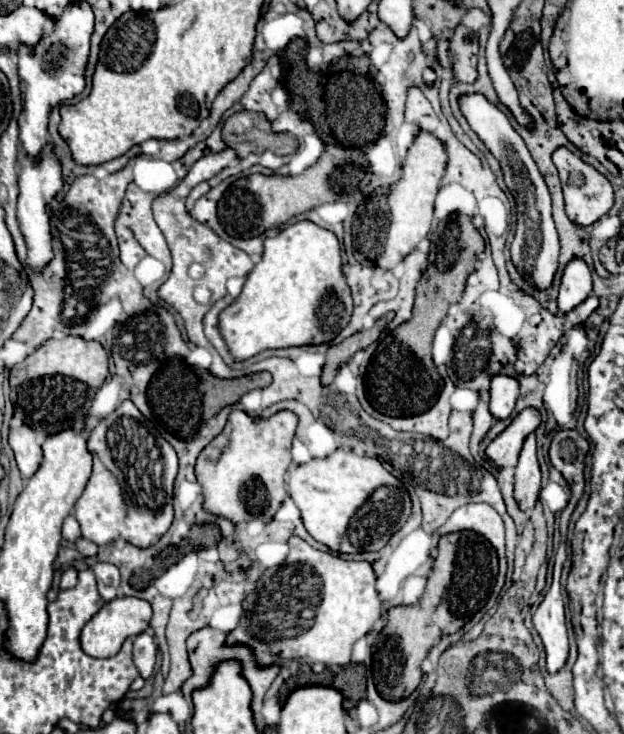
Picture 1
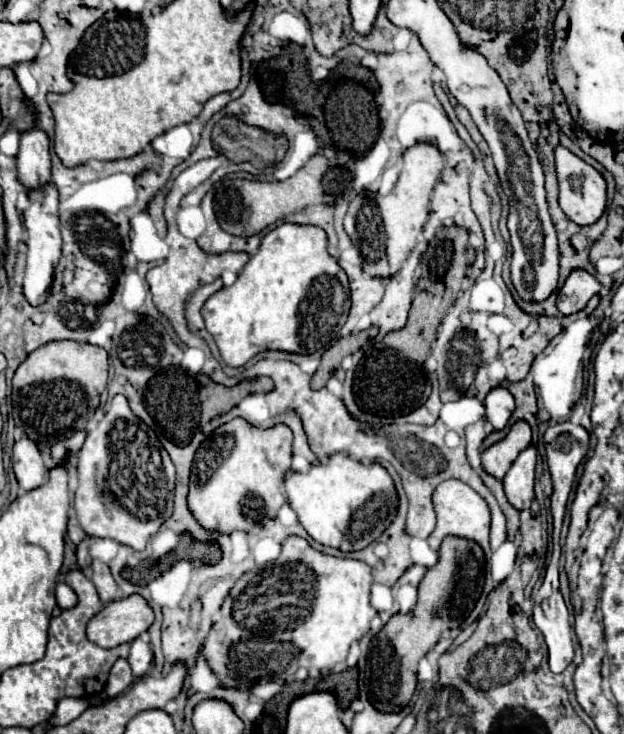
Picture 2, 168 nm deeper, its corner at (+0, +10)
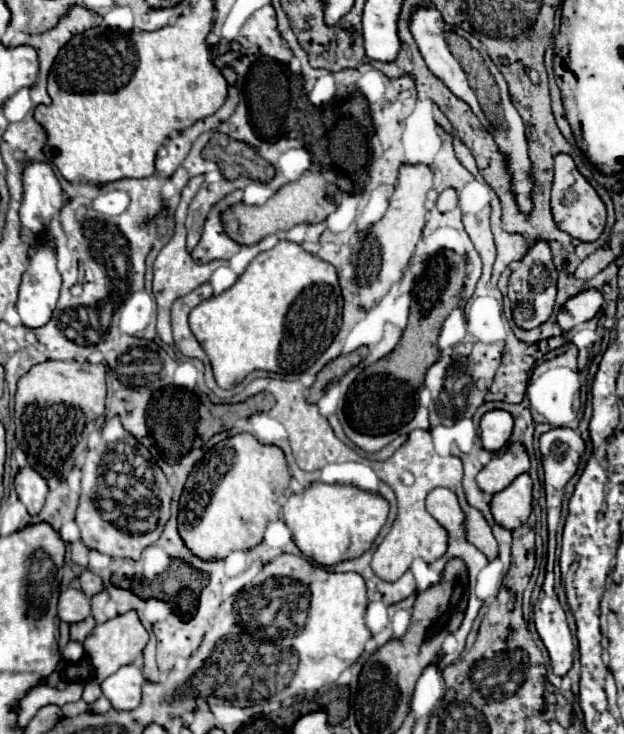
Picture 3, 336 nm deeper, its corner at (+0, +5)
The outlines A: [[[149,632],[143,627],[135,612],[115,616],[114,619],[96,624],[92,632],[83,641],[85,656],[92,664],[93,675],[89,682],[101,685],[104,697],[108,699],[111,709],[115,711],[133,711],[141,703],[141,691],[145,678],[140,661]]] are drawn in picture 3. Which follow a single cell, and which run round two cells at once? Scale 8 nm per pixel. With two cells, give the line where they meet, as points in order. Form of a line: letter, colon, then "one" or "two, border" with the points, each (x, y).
A: two, border (137, 663), (121, 666), (101, 684)

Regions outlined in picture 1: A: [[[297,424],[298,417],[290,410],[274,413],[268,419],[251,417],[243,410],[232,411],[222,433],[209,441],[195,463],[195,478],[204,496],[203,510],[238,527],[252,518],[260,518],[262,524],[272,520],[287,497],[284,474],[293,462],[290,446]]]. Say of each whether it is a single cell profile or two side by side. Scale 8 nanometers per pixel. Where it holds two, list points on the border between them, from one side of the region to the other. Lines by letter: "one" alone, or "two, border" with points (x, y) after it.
A: one

